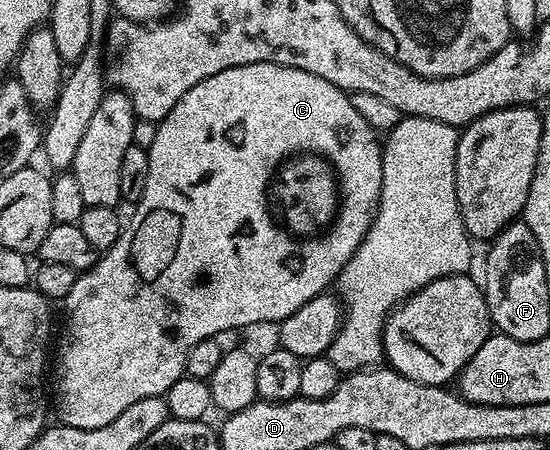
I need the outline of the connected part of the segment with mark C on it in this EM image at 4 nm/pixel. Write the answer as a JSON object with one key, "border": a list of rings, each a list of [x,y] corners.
{"border":[[[254,63],[253,65],[241,65],[233,69],[225,69],[221,73],[213,73],[213,77],[205,77],[205,81],[193,85],[193,89],[189,89],[189,93],[185,93],[185,97],[181,97],[181,101],[177,101],[177,105],[173,105],[173,109],[169,109],[169,113],[157,125],[152,147],[147,149],[148,176],[145,177],[144,192],[141,193],[139,202],[134,204],[132,211],[135,212],[132,213],[131,220],[128,218],[124,222],[123,232],[117,237],[115,244],[107,251],[102,252],[88,271],[76,274],[73,289],[69,289],[67,294],[65,300],[67,316],[63,319],[63,332],[60,335],[58,332],[57,335],[59,352],[56,355],[54,352],[53,355],[53,379],[55,375],[53,407],[54,410],[55,407],[59,410],[58,422],[62,426],[72,427],[73,429],[101,429],[101,425],[109,425],[109,421],[113,421],[116,417],[121,417],[121,413],[125,413],[125,409],[129,409],[129,405],[134,405],[137,401],[145,401],[145,397],[166,396],[168,389],[178,379],[183,378],[187,366],[187,358],[189,357],[189,349],[193,349],[193,345],[197,345],[197,341],[223,337],[226,331],[235,331],[238,327],[251,327],[254,323],[278,325],[282,323],[285,317],[297,313],[297,309],[301,309],[301,305],[305,305],[319,295],[324,294],[330,288],[327,286],[330,283],[332,286],[338,280],[341,269],[349,261],[349,257],[353,257],[353,253],[361,245],[361,241],[371,227],[375,211],[379,208],[379,194],[381,193],[383,149],[380,140],[375,140],[375,136],[377,136],[376,129],[371,127],[365,117],[354,108],[354,105],[351,104],[351,98],[352,96],[348,92],[343,91],[337,85],[329,85],[329,81],[325,81],[321,77],[313,77],[313,73],[305,73],[301,69],[293,69],[292,67],[282,67],[276,63]]]}

